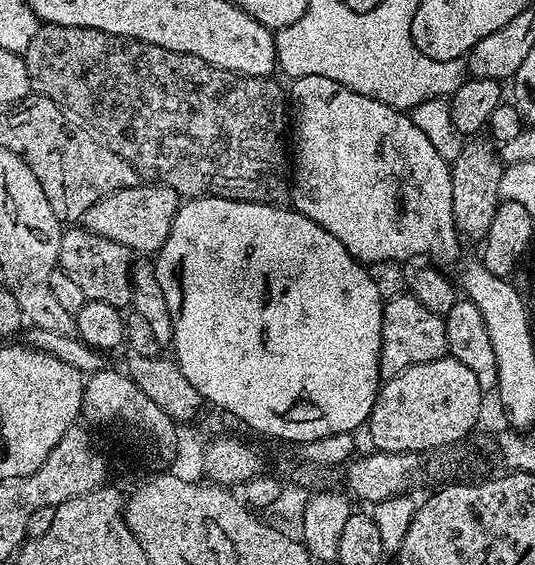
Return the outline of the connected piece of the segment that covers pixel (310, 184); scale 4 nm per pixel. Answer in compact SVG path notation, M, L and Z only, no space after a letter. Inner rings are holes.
M299 77L292 80L288 88L287 99L297 110L297 116L292 116L291 131L297 134L297 148L291 151L291 207L301 215L307 216L315 225L327 229L331 237L335 237L360 262L368 265L379 261L405 261L410 257L428 257L438 265L453 263L457 259L457 254L461 251L462 240L459 238L455 213L453 212L453 198L451 197L451 167L443 157L439 157L439 152L431 141L427 141L426 135L419 130L419 125L413 123L412 118L404 111L396 111L393 107L383 105L383 101L375 101L371 97L363 97L357 91L347 89L347 85L339 85L339 81L331 81L331 77Z

